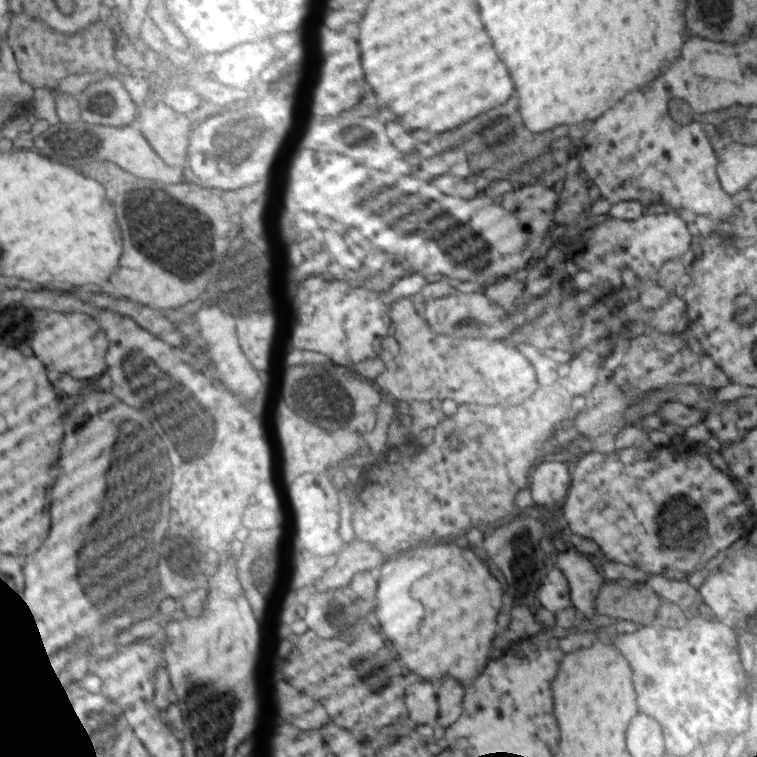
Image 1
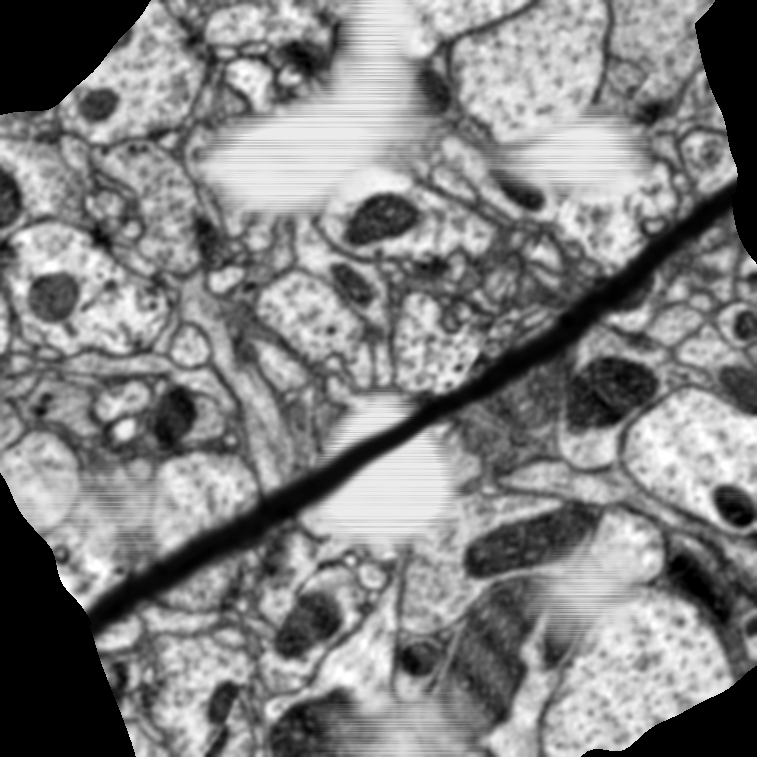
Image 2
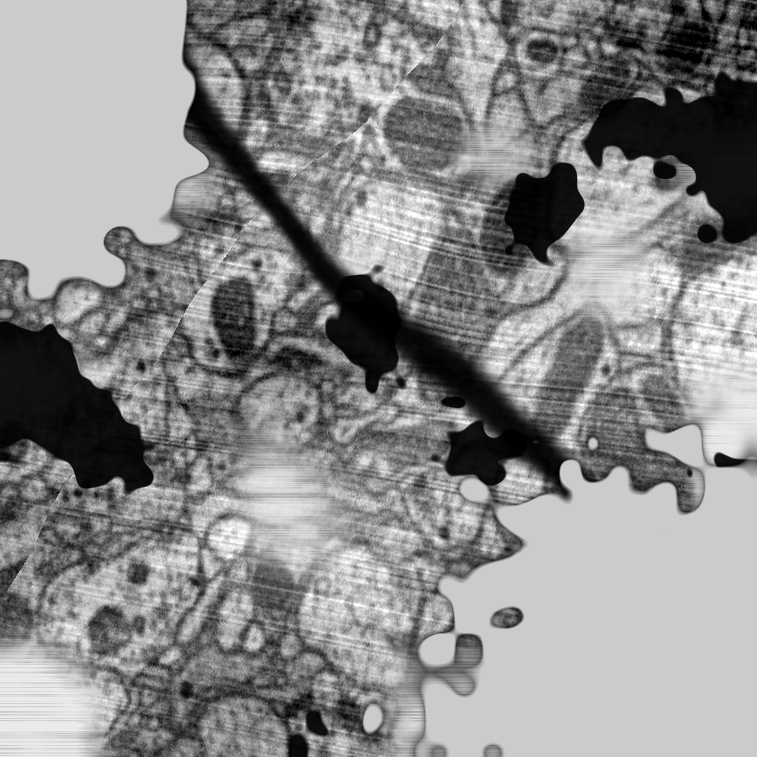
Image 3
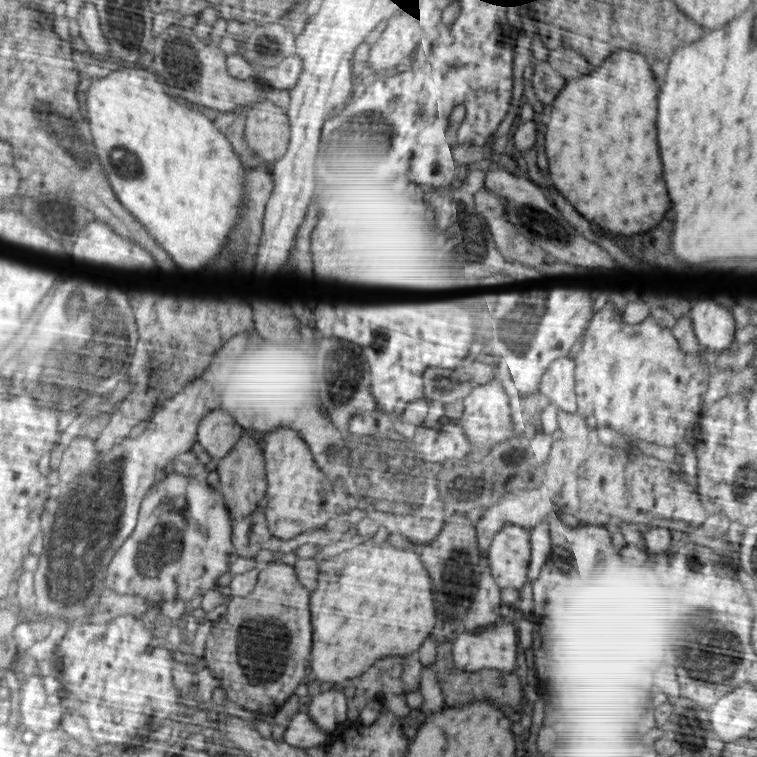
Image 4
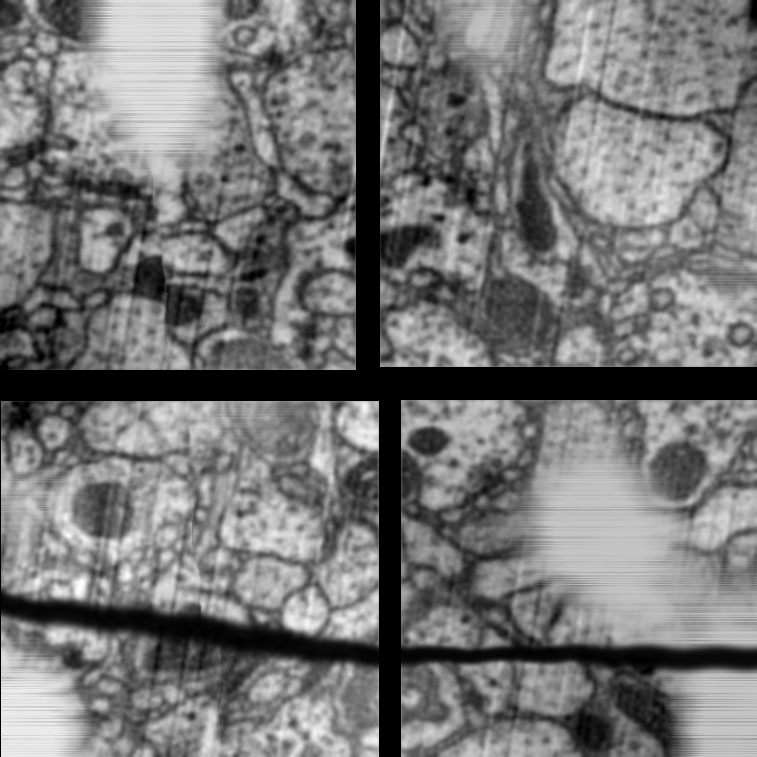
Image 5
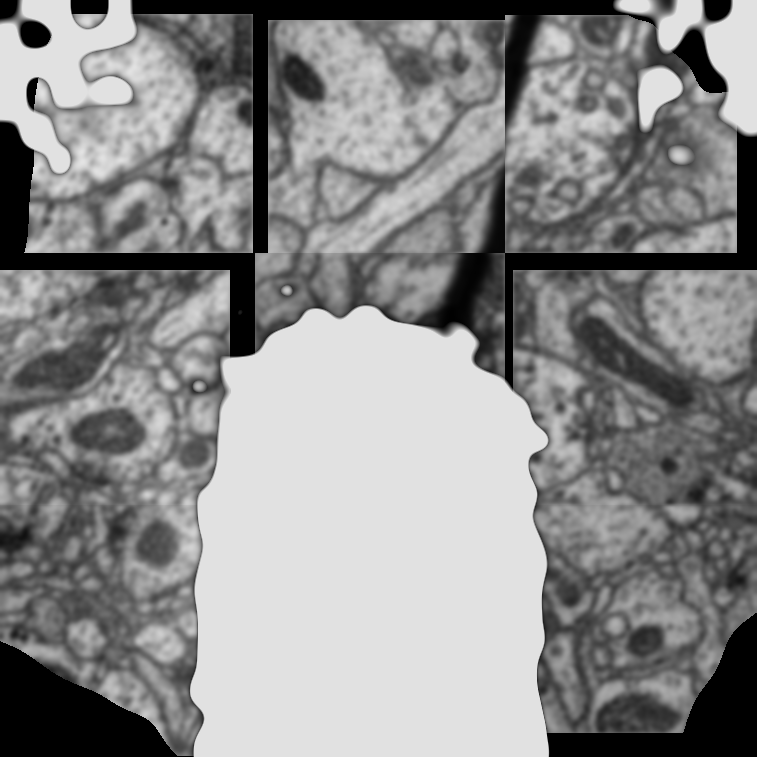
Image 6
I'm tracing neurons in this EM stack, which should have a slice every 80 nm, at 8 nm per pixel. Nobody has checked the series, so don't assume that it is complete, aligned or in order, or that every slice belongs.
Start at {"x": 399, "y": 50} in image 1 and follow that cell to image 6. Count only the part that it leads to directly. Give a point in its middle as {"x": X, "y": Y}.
{"x": 700, "y": 304}

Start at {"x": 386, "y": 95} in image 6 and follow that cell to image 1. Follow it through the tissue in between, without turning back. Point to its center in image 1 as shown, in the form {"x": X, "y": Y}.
{"x": 19, "y": 214}

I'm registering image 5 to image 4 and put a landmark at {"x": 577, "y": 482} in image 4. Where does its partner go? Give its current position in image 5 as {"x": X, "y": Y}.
{"x": 221, "y": 177}

